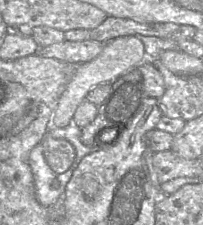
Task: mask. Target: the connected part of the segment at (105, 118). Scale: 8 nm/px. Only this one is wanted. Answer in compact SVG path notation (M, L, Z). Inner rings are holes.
M134 68L111 82L111 89L106 99L97 106L97 114L92 122L81 128L81 141L84 145L91 148L98 145L99 148L107 148L113 145L121 132L130 124L132 119L138 114L144 103L148 99L148 94L144 87L143 76L139 69Z

